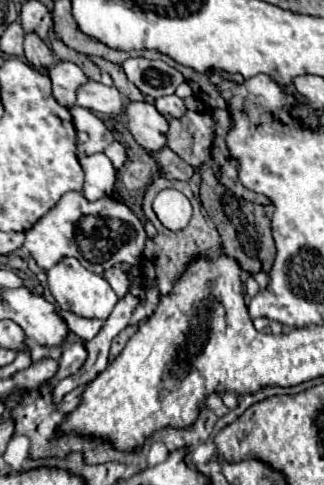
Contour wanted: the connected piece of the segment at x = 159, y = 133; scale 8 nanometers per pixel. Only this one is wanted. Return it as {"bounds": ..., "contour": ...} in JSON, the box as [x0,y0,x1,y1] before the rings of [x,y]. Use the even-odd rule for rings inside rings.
{"bounds":[126,103,168,153],"contour":[[[128,103],[126,109],[128,117],[128,129],[134,135],[134,139],[152,153],[158,153],[158,149],[166,147],[166,129],[168,119],[158,113],[158,109],[150,103]]]}

